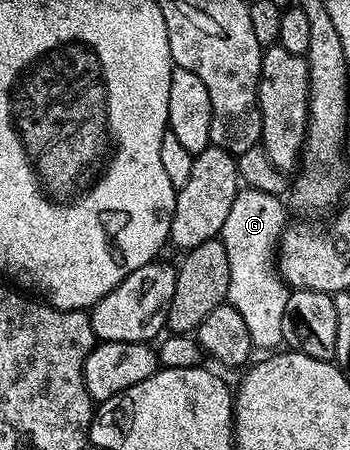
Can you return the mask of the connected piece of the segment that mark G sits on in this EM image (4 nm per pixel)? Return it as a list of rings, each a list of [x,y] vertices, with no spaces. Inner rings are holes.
[[[240,188],[233,199],[233,207],[229,207],[229,215],[225,215],[221,234],[225,255],[229,255],[226,304],[241,311],[241,319],[245,319],[245,327],[249,327],[251,343],[256,350],[275,351],[284,344],[281,318],[285,316],[289,286],[277,268],[277,246],[289,218],[281,201],[278,196],[261,190]]]

